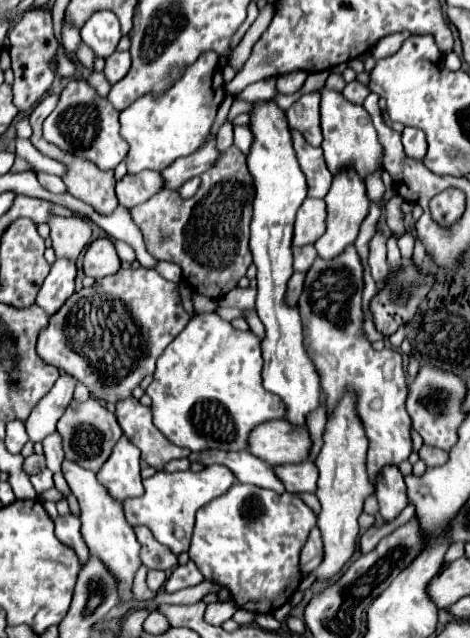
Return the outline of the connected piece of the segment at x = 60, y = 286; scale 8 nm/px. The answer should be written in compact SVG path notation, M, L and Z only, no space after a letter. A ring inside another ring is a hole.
M56 259L36 297L36 303L48 315L54 315L64 305L64 301L74 293L74 277L76 277L76 265L64 259Z

